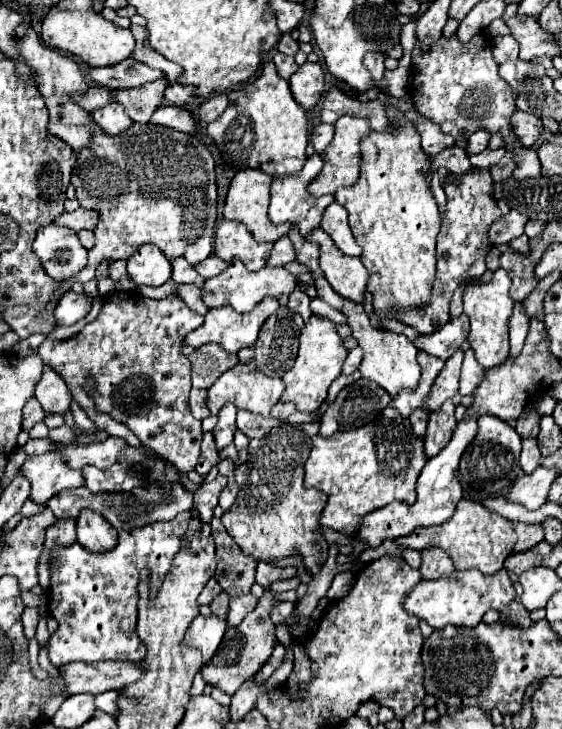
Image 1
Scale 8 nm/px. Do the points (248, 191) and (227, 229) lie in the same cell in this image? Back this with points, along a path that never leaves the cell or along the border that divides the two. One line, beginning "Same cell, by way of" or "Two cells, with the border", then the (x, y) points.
Two cells, with the border (225, 219), (236, 220), (245, 224), (257, 242), (272, 243)

